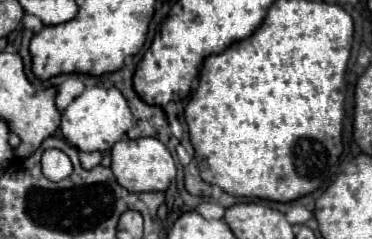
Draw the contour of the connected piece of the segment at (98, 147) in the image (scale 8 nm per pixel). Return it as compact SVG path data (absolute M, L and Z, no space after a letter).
M86 87L64 111L60 131L80 151L108 151L132 127L132 110L116 87Z

